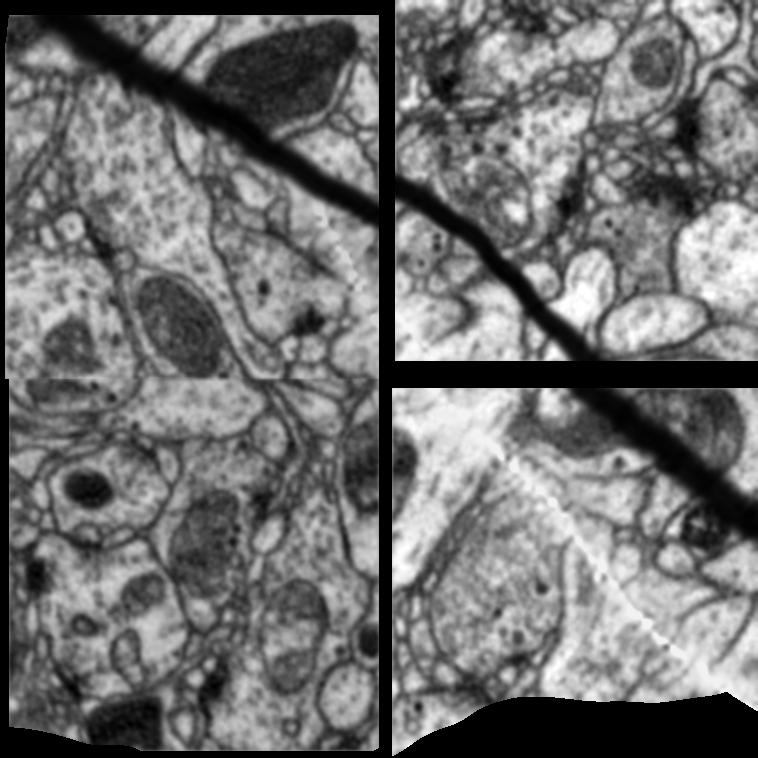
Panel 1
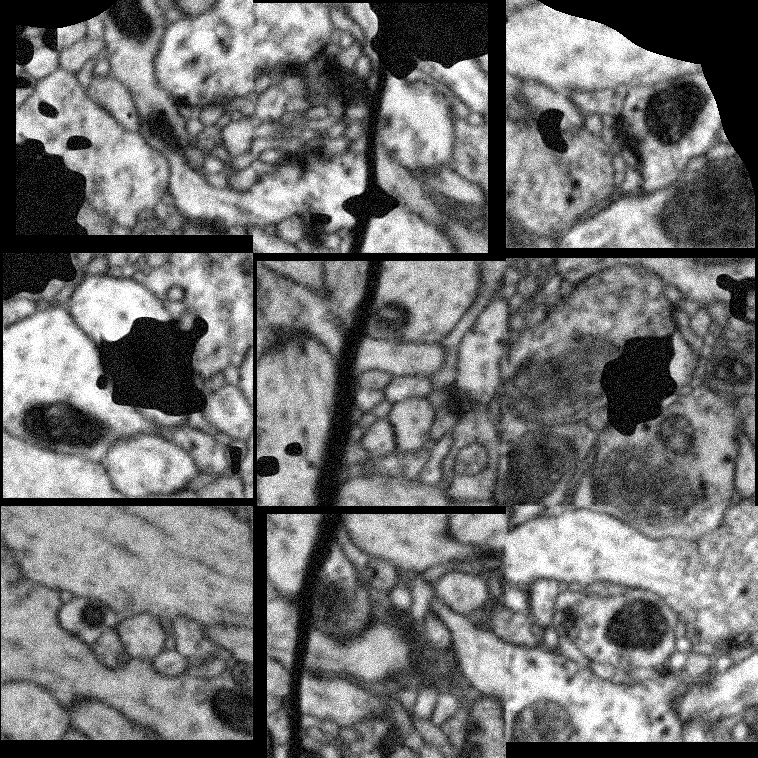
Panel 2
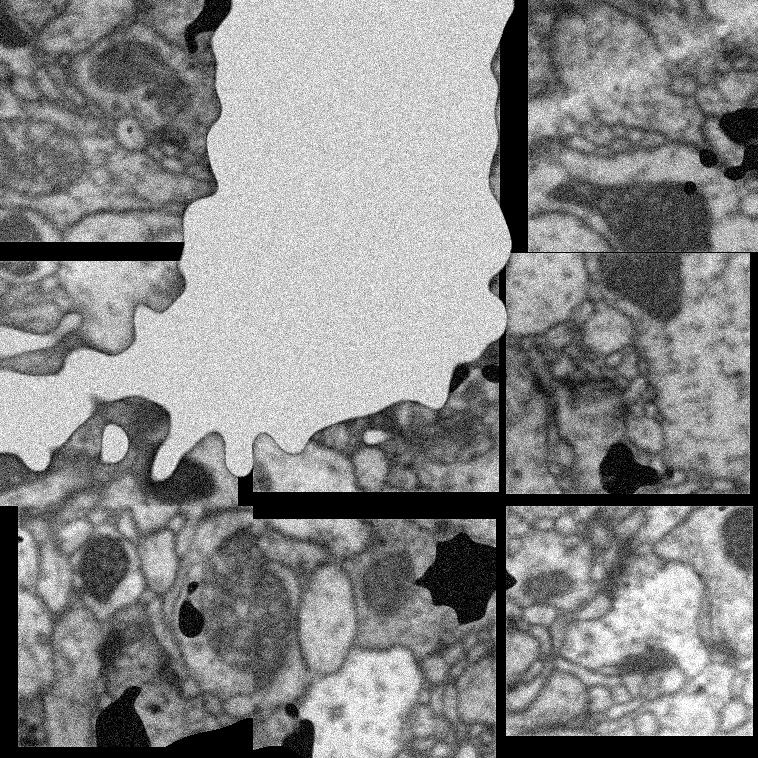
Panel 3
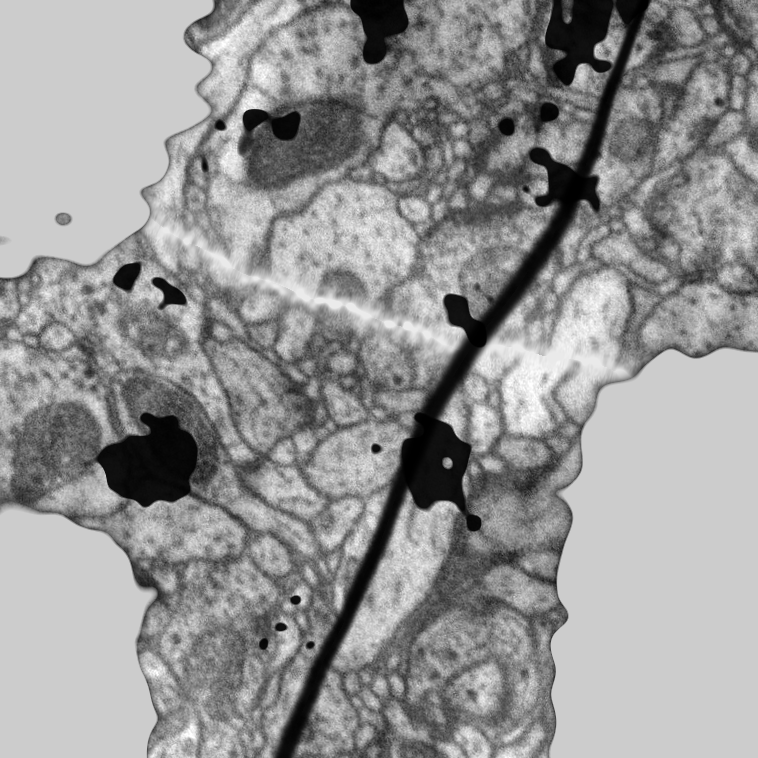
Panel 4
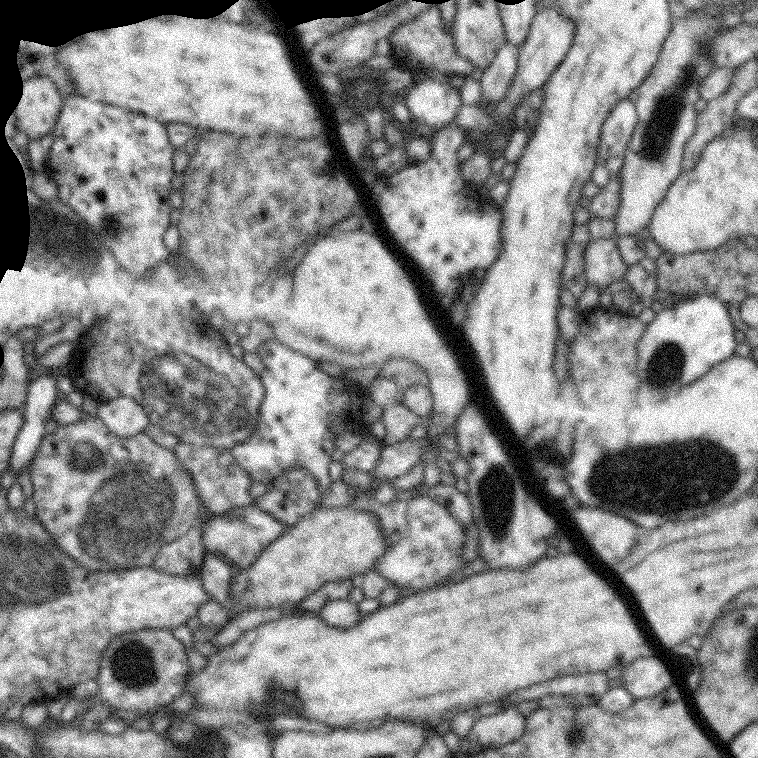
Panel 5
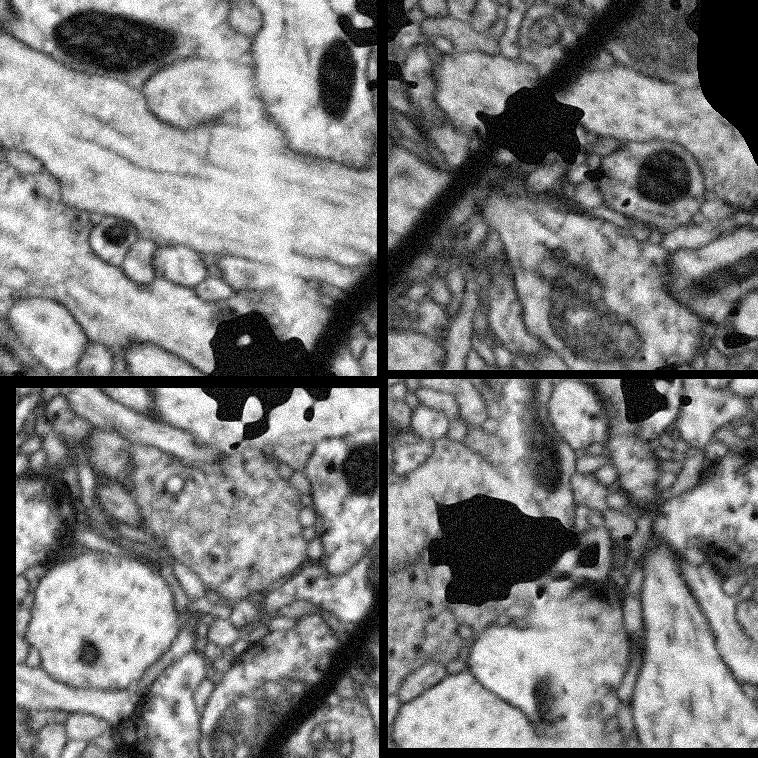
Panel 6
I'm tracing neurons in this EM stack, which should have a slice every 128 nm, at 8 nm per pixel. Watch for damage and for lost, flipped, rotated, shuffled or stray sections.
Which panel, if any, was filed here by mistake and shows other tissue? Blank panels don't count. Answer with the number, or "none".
none

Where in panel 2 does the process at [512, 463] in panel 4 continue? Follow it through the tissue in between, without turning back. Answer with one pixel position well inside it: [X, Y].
[225, 493]

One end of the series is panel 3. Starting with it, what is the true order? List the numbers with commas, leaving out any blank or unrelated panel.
3, 1, 4, 2, 6, 5

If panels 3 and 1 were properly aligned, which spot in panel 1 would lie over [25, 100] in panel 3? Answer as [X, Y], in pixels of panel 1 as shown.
[233, 651]

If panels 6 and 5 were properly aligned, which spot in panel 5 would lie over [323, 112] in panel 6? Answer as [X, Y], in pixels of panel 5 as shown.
[509, 546]

